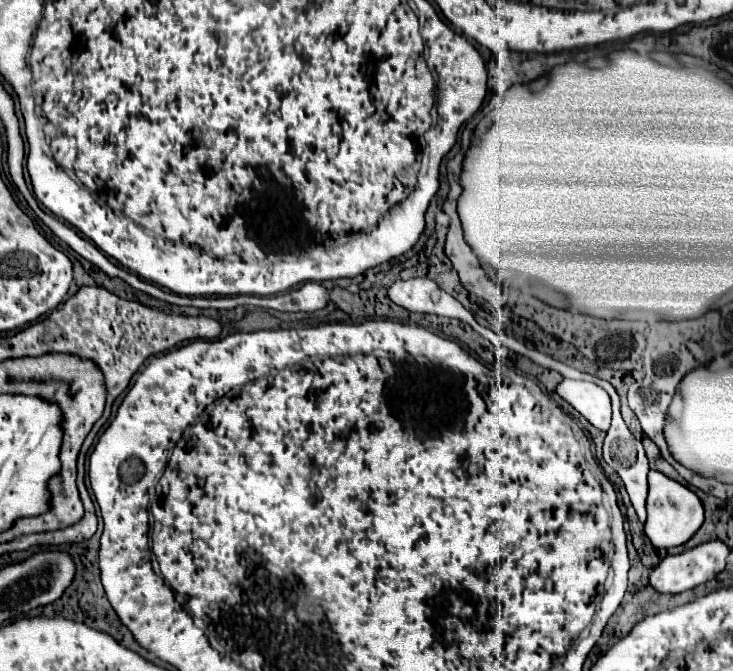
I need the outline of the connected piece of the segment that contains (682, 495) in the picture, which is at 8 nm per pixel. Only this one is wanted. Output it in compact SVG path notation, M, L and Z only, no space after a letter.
M651 470L649 472L649 496L647 496L647 522L645 536L655 548L675 548L685 544L703 524L703 506L701 500L683 484L667 478L665 474Z

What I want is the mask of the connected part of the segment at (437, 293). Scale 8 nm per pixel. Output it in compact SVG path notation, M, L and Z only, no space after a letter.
M411 278L411 280L395 280L393 286L387 290L387 296L401 308L409 312L423 312L423 314L437 314L447 318L457 318L467 322L471 328L477 326L473 314L461 306L451 294L441 290L429 278Z

